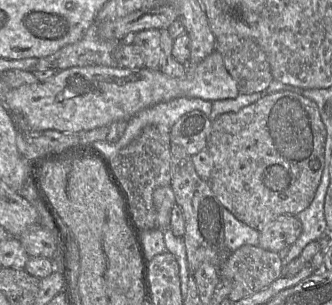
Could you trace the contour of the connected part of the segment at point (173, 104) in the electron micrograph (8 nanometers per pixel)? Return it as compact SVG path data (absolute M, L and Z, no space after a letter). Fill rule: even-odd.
M179 97L160 102L145 108L131 117L122 137L116 142L96 141L92 149L102 152L109 159L133 140L135 140L147 126L164 126L171 130L173 125L185 114L199 110L209 116L212 112L212 101L193 97Z

